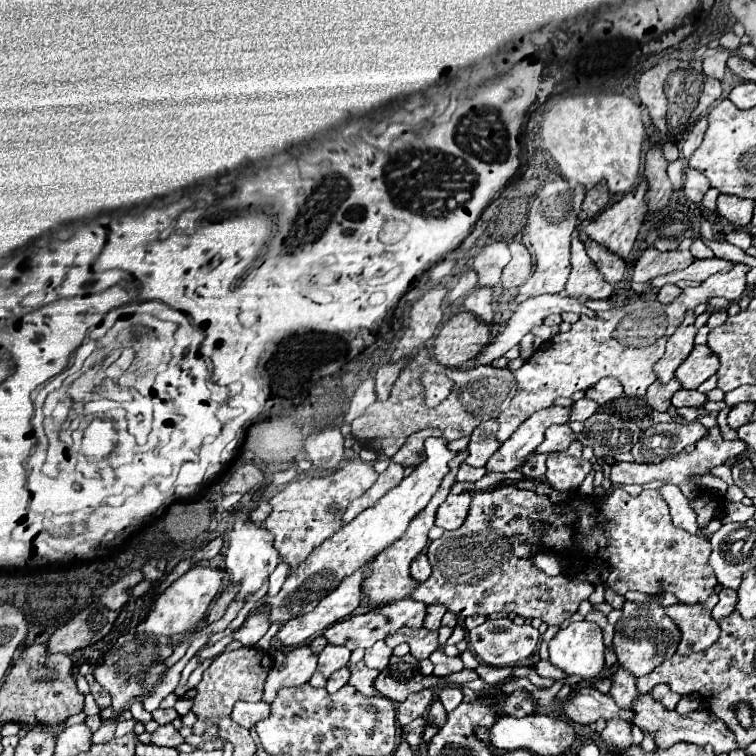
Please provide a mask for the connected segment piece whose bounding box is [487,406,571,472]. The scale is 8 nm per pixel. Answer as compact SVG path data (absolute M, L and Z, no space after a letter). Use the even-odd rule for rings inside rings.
M549 406L545 410L529 416L517 432L501 444L501 448L487 462L487 472L511 472L521 466L521 462L543 442L543 434L551 424L567 424L571 406Z

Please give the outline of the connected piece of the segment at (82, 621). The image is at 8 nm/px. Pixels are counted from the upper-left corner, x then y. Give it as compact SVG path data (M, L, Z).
M83 608L79 614L75 614L67 624L55 630L49 638L49 654L51 652L63 652L73 654L79 648L85 648L89 644L95 644L101 640L109 630L113 628L113 622L117 620L119 612L101 608Z

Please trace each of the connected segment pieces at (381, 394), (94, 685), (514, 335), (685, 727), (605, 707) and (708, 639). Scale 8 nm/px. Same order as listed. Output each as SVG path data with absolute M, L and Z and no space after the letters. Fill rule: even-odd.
M401 358L401 360L393 362L393 364L383 364L383 366L377 370L377 376L375 376L377 388L375 388L375 390L377 390L377 398L379 398L379 400L387 398L387 394L389 394L393 382L397 380L397 376L399 376L399 372L405 368L405 364L407 364L407 358Z
M87 674L85 676L87 678L87 682L89 682L89 686L91 686L91 694L93 694L93 698L95 698L95 702L97 702L97 706L103 710L103 708L107 708L109 704L111 704L111 696L99 686L99 682L95 682L95 678L93 678L93 674Z
M545 294L545 296L535 296L535 298L527 298L525 302L521 302L519 306L517 306L517 310L513 312L513 316L509 318L509 322L499 330L499 334L489 342L489 344L485 344L481 350L479 350L479 354L475 356L475 364L489 364L491 360L495 360L495 358L499 358L499 356L503 356L509 348L513 348L515 344L519 344L521 342L521 338L525 336L525 334L529 334L535 326L541 326L543 324L543 320L549 316L549 314L563 314L563 312L575 312L575 314L593 314L593 310L589 310L587 306L585 306L585 300L581 300L581 298L567 298L565 294Z
M649 694L635 698L635 702L631 704L631 710L635 712L633 724L639 726L641 730L645 730L645 734L655 734L655 742L661 748L669 748L677 742L691 742L691 744L699 744L699 746L709 744L709 746L713 746L715 754L731 752L737 748L735 734L727 732L723 722L719 722L719 718L715 718L715 714L711 714L709 710L697 710L697 712L687 714L687 716L681 716L675 710L663 708L663 704L655 702Z
M581 688L571 692L571 696L563 702L563 714L577 724L593 724L599 718L623 718L631 722L631 712L623 710L615 704L609 694L601 694L595 688Z
M713 593L705 602L697 602L691 606L675 604L665 608L669 618L675 620L675 624L679 626L683 634L679 650L677 650L679 654L707 650L707 646L711 646L715 638L719 638L719 626L710 614L718 600L718 595Z

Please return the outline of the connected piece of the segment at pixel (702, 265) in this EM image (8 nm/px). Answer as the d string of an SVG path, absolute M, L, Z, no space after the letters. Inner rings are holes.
M711 258L711 260L695 260L691 266L687 266L685 270L679 270L679 272L671 272L667 276L657 276L649 282L651 288L659 290L663 288L663 284L669 284L669 282L679 282L679 280L695 280L695 282L703 282L707 280L709 276L725 270L725 268L731 268L735 266L733 262L727 262L727 260L721 260L721 258Z

